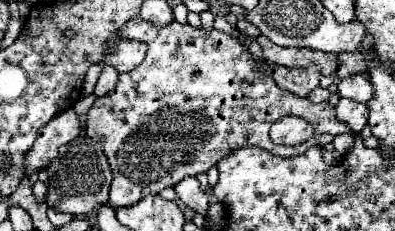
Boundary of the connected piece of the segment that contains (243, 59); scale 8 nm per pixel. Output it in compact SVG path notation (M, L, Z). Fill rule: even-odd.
M135 16L121 28L119 34L123 38L143 40L147 44L147 56L135 70L119 74L119 80L109 94L95 98L85 122L87 136L99 142L113 170L113 182L109 190L109 206L113 208L133 206L149 194L159 194L167 186L177 186L187 176L207 172L209 168L217 166L223 156L241 146L261 146L277 156L293 156L303 154L309 146L319 144L317 136L323 132L333 136L353 134L345 122L337 120L335 108L329 102L313 104L309 98L297 98L295 94L277 88L277 82L273 82L273 68L265 66L265 72L261 72L261 64L257 64L255 56L239 40L225 32L215 28L207 32L203 28L193 28L191 24L179 24L175 20L169 22L169 26L153 26L151 22ZM285 114L305 118L313 128L313 136L297 146L273 144L269 138L269 128Z

